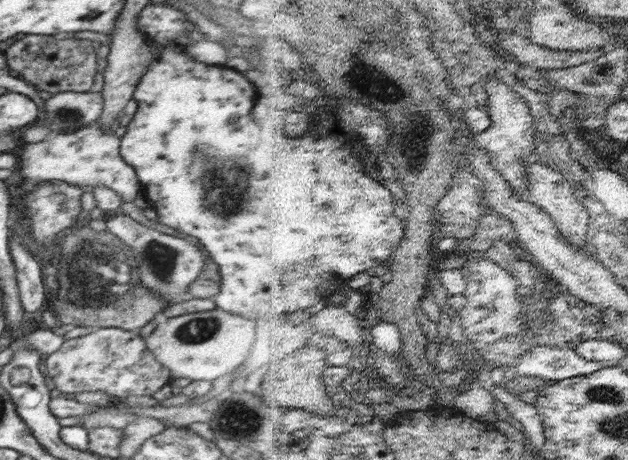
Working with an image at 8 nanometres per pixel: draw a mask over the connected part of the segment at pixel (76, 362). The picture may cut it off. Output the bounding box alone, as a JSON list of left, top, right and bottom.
[42,328,172,399]

